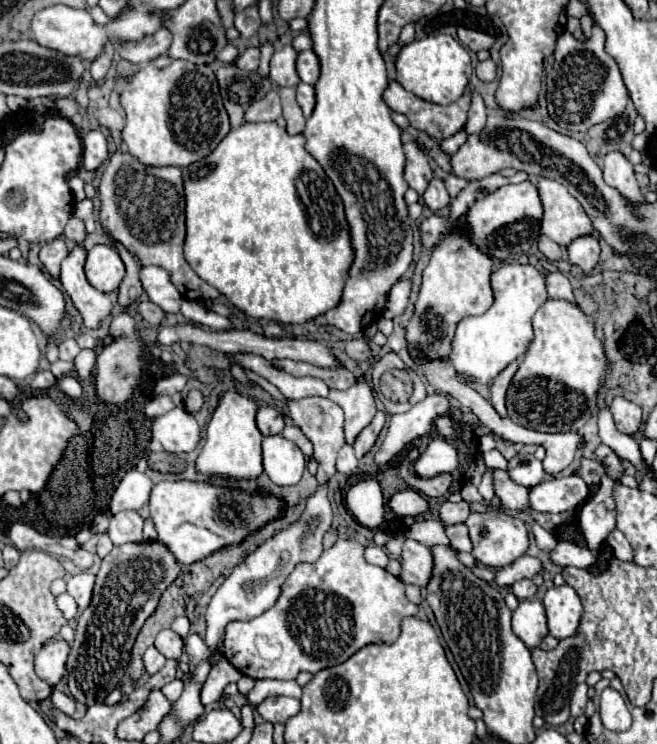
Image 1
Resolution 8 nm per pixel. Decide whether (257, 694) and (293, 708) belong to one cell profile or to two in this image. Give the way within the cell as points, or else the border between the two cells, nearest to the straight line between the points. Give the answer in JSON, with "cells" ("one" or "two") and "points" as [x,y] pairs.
{"cells":"two","points":[[255,708],[258,704],[260,704],[260,702],[262,702],[262,700],[265,700],[267,697],[270,696],[289,696],[292,698],[301,699]]}

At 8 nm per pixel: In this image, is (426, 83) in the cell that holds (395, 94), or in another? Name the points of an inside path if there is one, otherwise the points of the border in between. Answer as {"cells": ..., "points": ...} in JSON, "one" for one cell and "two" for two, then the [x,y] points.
{"cells":"two","points":[[393,79],[398,81],[408,92],[412,92],[418,98],[422,98],[426,102],[433,102],[434,104],[452,104],[465,91]]}

